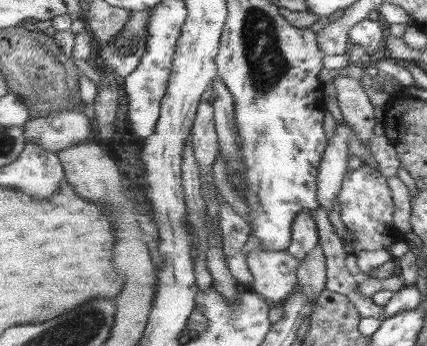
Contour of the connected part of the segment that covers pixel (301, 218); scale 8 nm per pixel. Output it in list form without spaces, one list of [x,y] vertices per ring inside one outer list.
[[[306,208],[296,217],[291,245],[287,248],[291,256],[298,259],[300,265],[306,261],[310,251],[320,245],[317,222],[311,212],[310,208]]]

